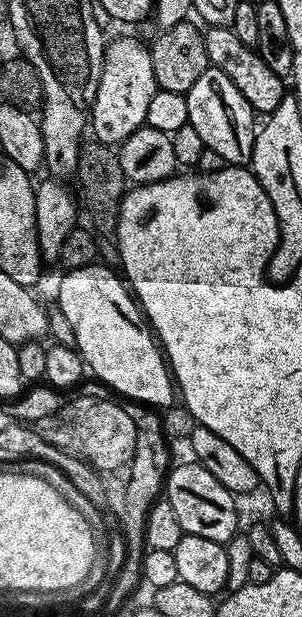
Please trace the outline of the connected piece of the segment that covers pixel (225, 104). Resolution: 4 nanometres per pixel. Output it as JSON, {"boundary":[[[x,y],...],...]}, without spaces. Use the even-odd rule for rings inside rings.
{"boundary":[[[210,66],[206,72],[191,86],[191,90],[185,93],[187,98],[187,114],[189,124],[195,126],[199,138],[203,138],[206,148],[215,150],[220,154],[229,166],[245,166],[253,159],[253,138],[255,113],[253,107],[239,94],[235,82],[223,74],[223,70]]]}

